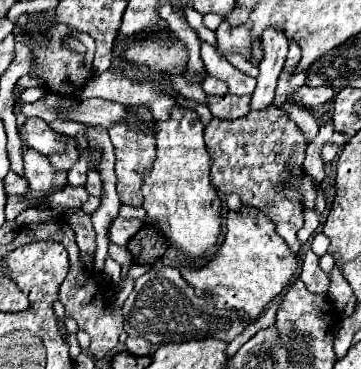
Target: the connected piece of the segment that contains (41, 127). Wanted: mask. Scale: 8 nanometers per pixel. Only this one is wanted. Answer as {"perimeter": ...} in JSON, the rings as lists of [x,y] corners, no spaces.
{"perimeter":[[[27,118],[23,126],[17,126],[17,132],[19,132],[19,138],[23,140],[23,144],[27,144],[29,148],[33,148],[45,156],[65,150],[63,142],[59,140],[59,134],[53,132],[47,126],[47,122],[43,122],[41,118]]]}

